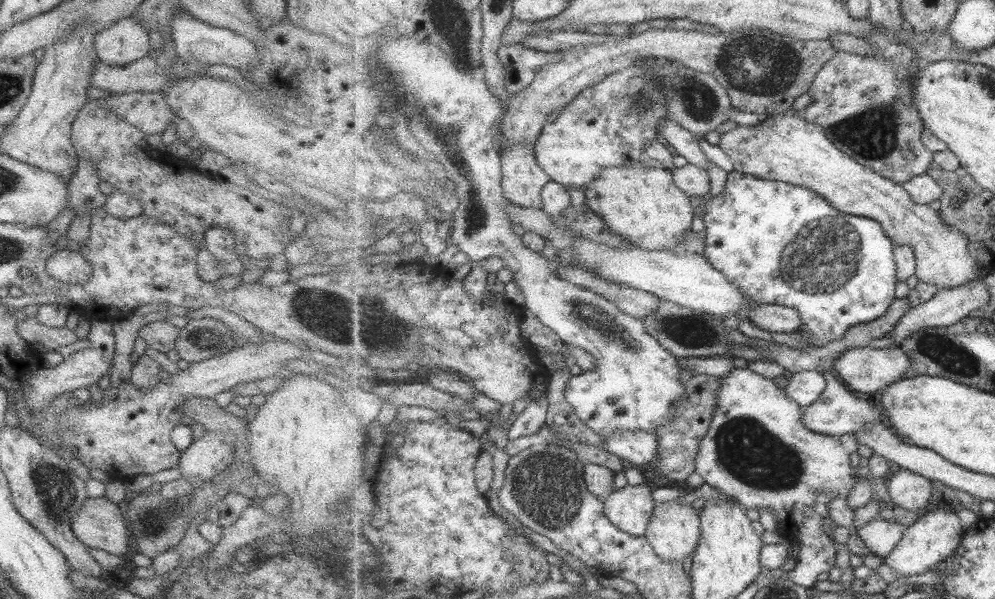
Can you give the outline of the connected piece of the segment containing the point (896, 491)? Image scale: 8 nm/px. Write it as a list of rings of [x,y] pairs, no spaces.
[[[902,469],[887,478],[892,500],[900,510],[909,517],[923,513],[933,496],[931,480],[914,474],[908,469]]]

